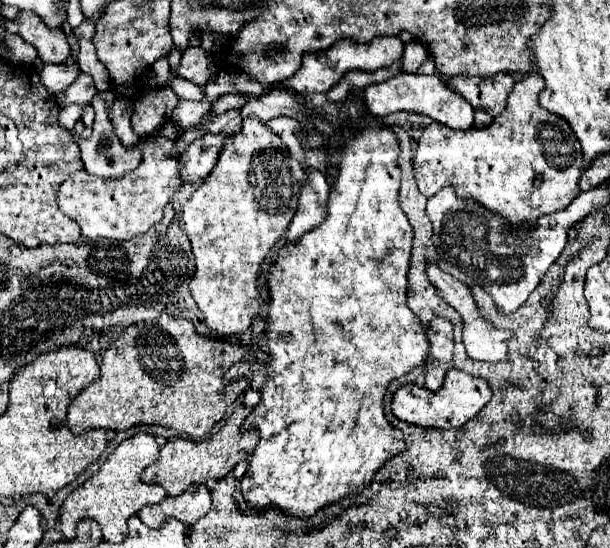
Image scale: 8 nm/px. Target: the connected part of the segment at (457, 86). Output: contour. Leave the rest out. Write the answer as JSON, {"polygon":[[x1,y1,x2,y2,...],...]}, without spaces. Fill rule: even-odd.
{"polygon":[[498,72,496,76,450,76,446,78,446,84,458,92,464,100,472,104,474,110,484,110,490,116,498,116,504,112,506,98,512,92,514,78,508,72]]}

